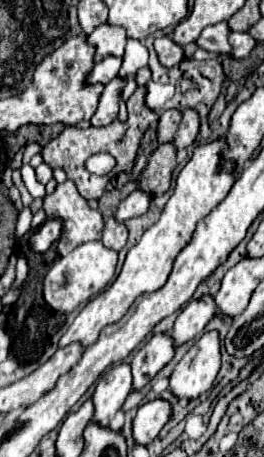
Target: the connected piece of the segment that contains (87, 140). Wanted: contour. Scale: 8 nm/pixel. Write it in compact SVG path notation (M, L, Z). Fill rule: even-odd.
M137 87L135 93L127 99L127 121L119 121L115 119L113 123L105 125L105 127L87 127L87 129L77 129L77 127L65 127L55 139L51 139L41 155L45 159L45 163L49 163L53 169L63 169L67 173L67 177L75 183L77 191L89 201L89 199L99 199L103 193L105 193L105 187L109 183L109 179L121 171L131 171L133 169L133 161L135 161L135 155L137 155L137 149L139 149L139 141L143 137L143 133L149 129L151 121L157 121L159 115L155 111L151 111L147 105L145 105L145 93L147 89L145 87ZM95 153L109 153L115 157L117 165L113 167L113 171L109 175L93 175L87 171L85 167L85 161L95 155Z

